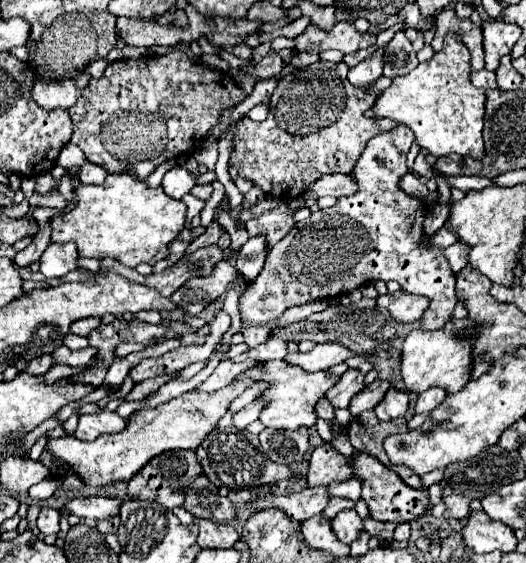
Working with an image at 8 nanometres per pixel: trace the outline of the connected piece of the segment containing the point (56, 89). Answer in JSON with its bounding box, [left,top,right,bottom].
[33,74,89,110]

